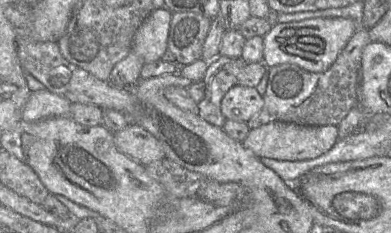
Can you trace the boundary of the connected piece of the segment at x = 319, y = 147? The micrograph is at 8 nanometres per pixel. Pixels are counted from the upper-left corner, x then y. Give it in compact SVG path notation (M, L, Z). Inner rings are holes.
M272 121L250 130L242 144L258 158L301 161L321 156L330 150L337 140L338 128L335 125L306 126L283 121Z

